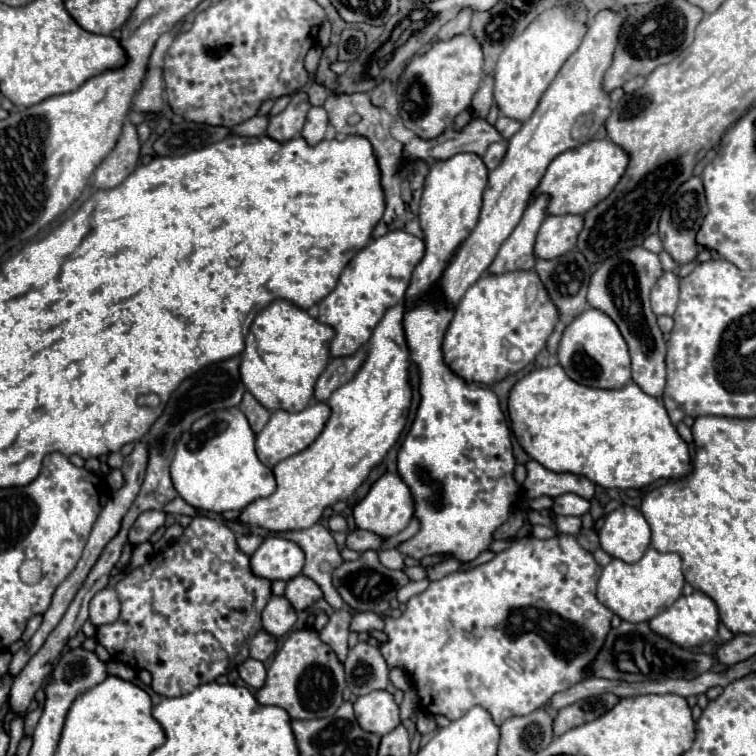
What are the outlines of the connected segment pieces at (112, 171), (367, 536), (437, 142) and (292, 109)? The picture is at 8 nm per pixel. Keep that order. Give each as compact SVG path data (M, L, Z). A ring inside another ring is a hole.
M131 122L123 126L123 134L117 142L117 146L111 150L111 154L99 164L93 176L93 186L101 190L109 190L121 184L137 166L139 160L139 138L137 130Z
M355 530L347 538L347 548L357 550L357 552L367 552L367 550L375 550L377 552L383 542L385 542L383 536L377 536L377 534L367 532L367 530Z
M475 118L461 132L447 128L437 138L411 140L409 144L405 144L405 156L413 160L429 160L429 158L447 160L457 152L475 152L483 156L487 146L493 142L507 142L507 140L487 120Z
M295 92L287 108L277 116L271 116L267 136L273 136L275 140L291 140L299 136L309 108L311 104L309 104L307 92Z

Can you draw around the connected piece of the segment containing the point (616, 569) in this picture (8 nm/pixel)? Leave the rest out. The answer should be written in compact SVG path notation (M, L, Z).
M649 548L645 556L635 562L627 564L619 558L613 558L605 568L603 574L597 582L597 598L601 604L611 608L621 620L629 622L647 622L657 612L663 612L681 596L685 578L683 578L683 568L681 568L681 558L677 554L663 554L657 552L655 548Z

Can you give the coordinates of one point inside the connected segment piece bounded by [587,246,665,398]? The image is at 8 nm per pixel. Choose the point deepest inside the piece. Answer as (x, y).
(620, 286)

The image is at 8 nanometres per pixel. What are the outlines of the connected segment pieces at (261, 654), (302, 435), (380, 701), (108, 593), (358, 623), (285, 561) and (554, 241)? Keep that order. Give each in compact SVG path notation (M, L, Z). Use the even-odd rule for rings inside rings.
M259 630L257 636L253 636L249 646L251 646L251 658L265 662L265 660L269 660L275 654L277 640L275 640L275 636L267 634L265 630Z
M313 402L301 412L287 412L287 410L273 412L269 422L265 424L265 428L257 434L257 456L259 456L259 460L267 466L275 466L277 462L305 450L321 434L329 414L331 414L331 408L327 406L327 402Z
M377 690L369 692L355 702L355 716L365 732L377 732L379 736L389 734L401 724L399 706L391 692Z
M113 588L99 590L89 604L89 620L93 626L111 624L119 616L119 598Z
M361 612L361 614L355 614L353 616L353 622L351 622L351 630L355 632L369 632L369 630L381 630L385 624L383 624L383 618L375 612Z
M279 536L265 538L265 542L251 556L253 572L267 580L291 580L301 574L303 562L303 550L295 542Z
M565 214L565 216L547 216L537 234L537 258L557 258L569 252L577 244L577 236L583 230L583 216Z

